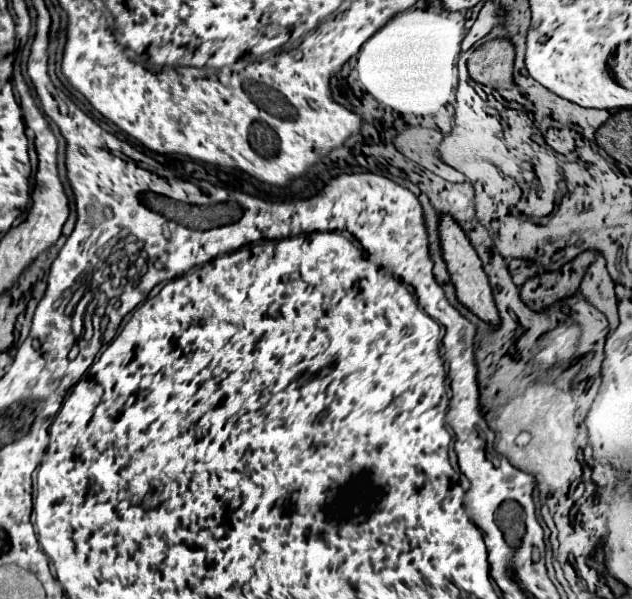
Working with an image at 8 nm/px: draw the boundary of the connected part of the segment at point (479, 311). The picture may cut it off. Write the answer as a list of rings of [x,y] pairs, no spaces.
[[[439,214],[439,242],[441,242],[441,248],[443,248],[443,260],[447,262],[449,276],[451,276],[453,286],[455,286],[457,300],[467,310],[471,310],[477,318],[481,318],[483,322],[487,322],[491,326],[499,326],[501,318],[499,318],[499,312],[497,312],[493,296],[491,296],[489,280],[487,280],[487,276],[485,276],[483,268],[481,268],[481,260],[479,260],[477,252],[473,250],[469,238],[461,230],[461,226],[449,214]]]

